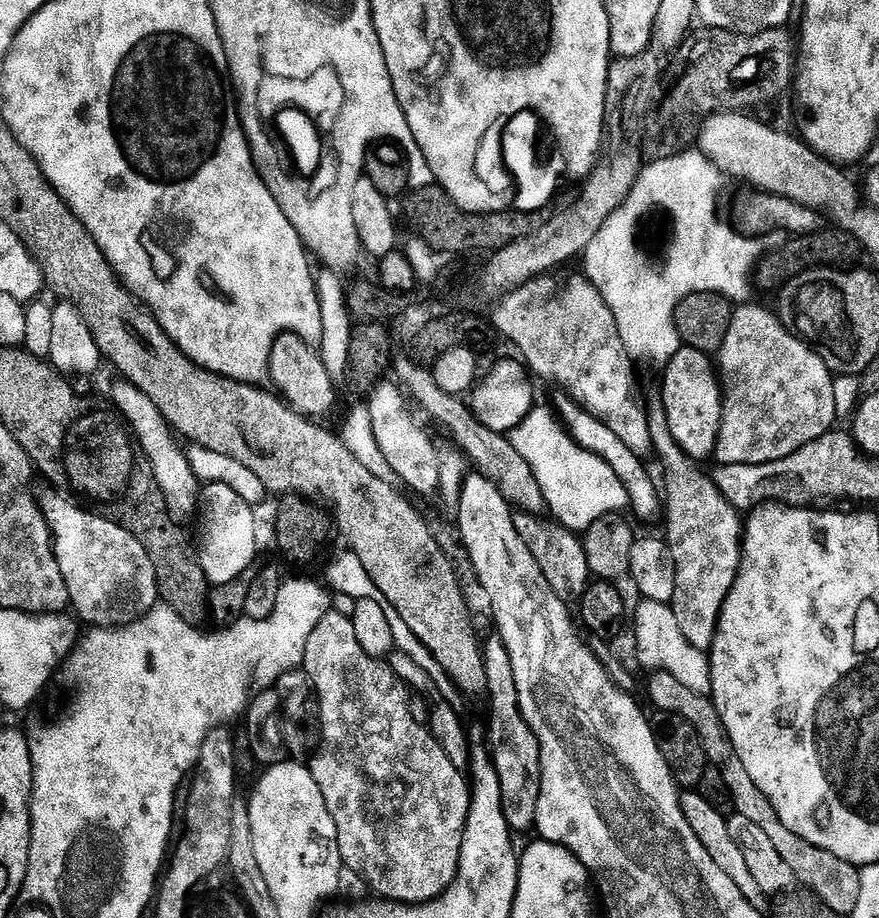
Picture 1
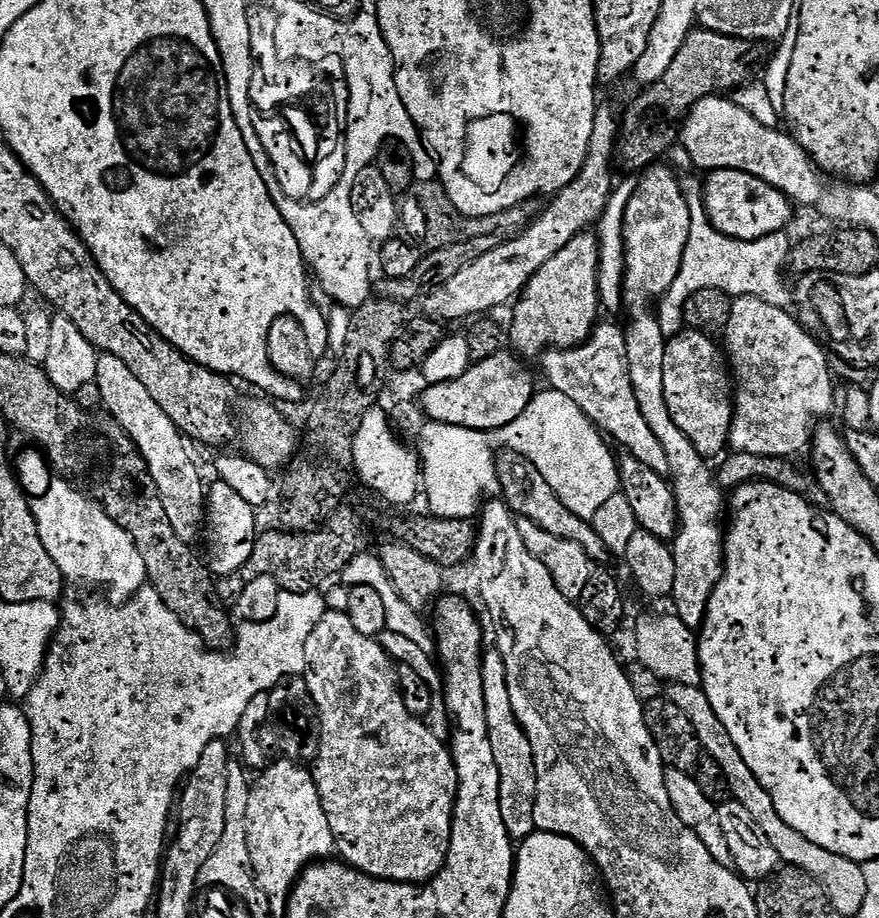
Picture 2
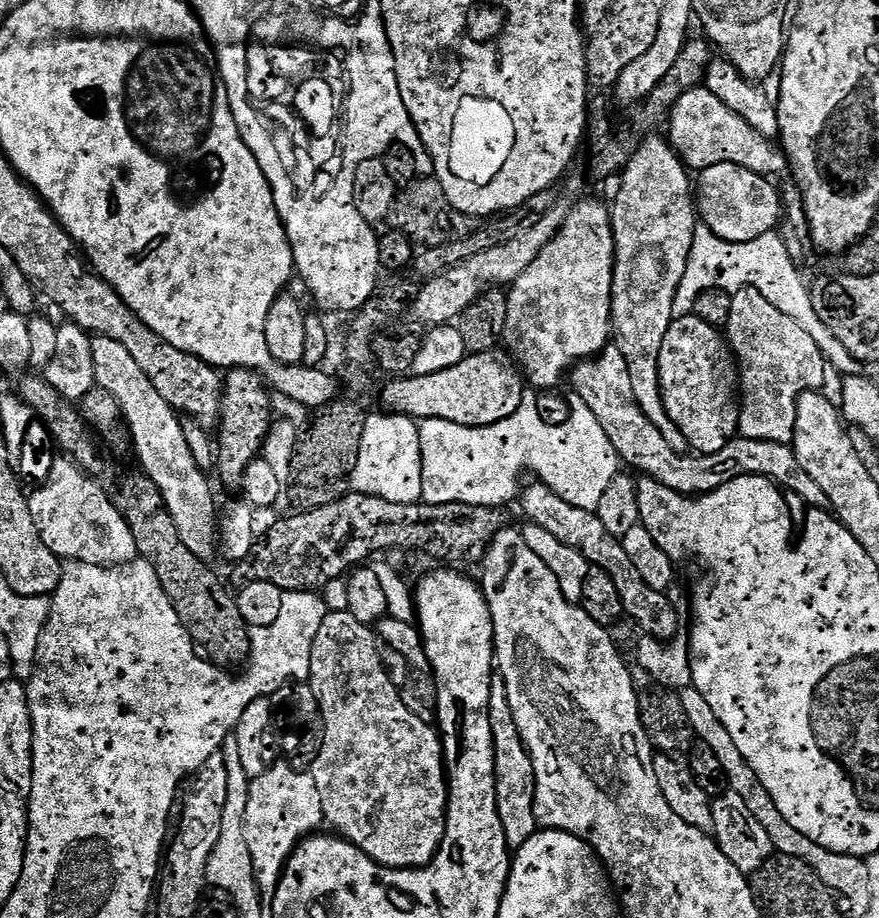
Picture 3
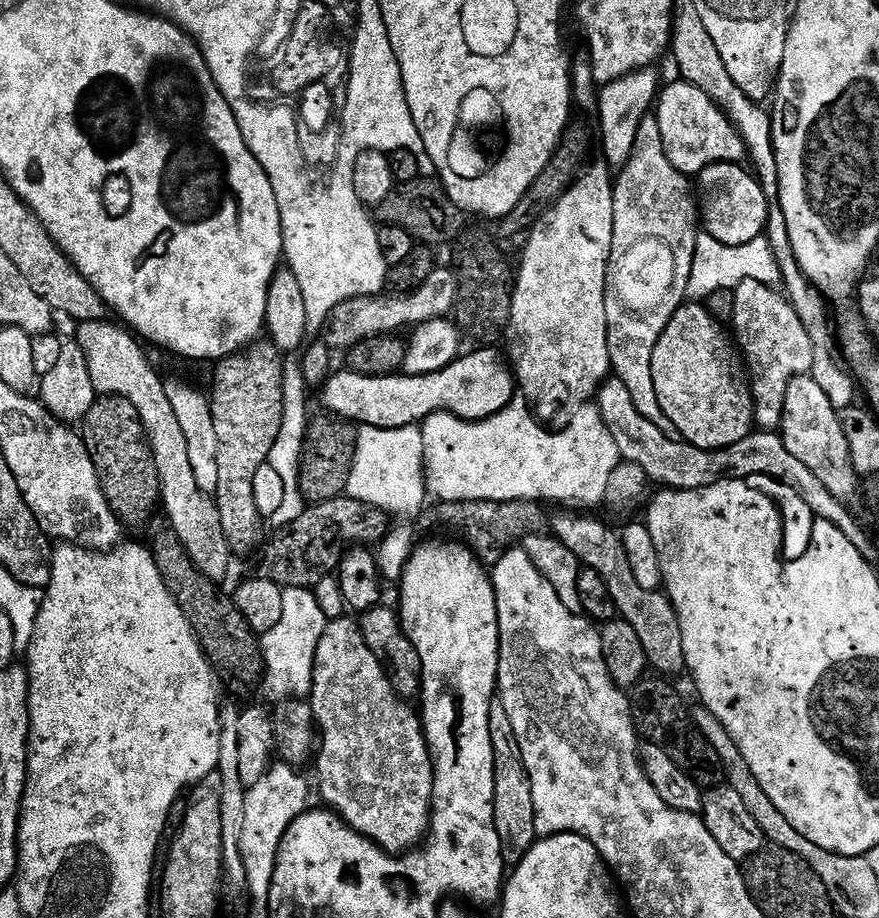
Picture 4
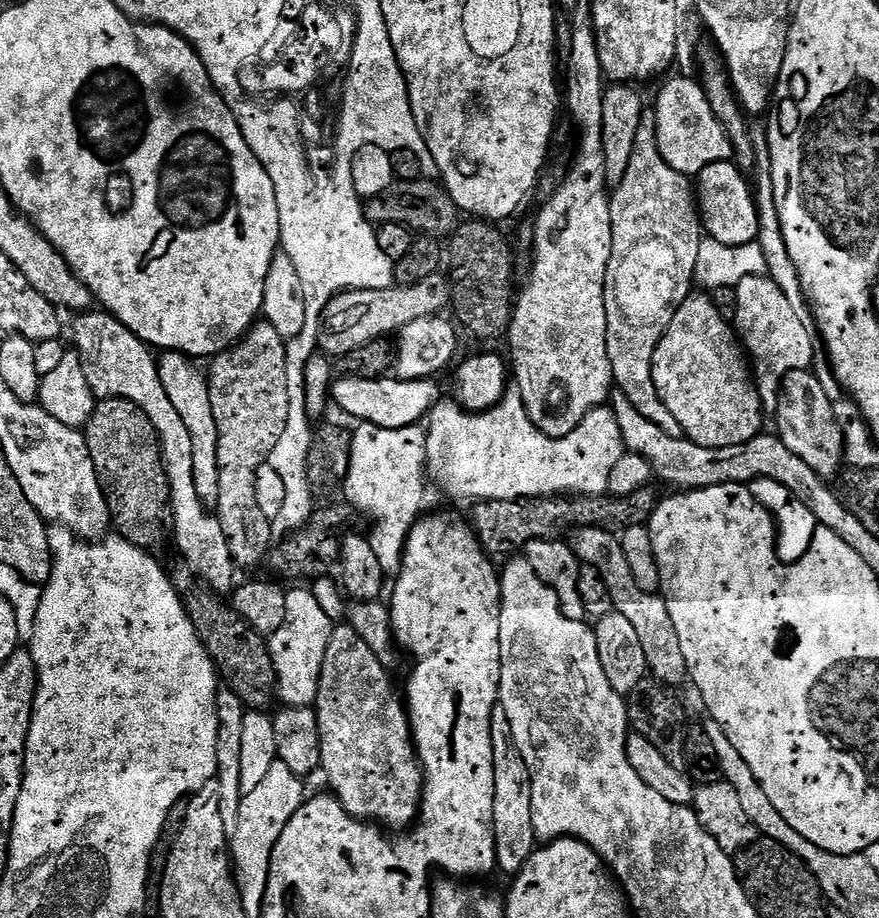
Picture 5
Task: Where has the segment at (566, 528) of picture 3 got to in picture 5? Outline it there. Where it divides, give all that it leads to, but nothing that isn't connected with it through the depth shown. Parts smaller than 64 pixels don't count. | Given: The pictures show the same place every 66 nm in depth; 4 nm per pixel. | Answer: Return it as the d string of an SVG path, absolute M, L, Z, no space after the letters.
M577 527L572 534L566 540L568 547L577 560L602 574L602 582L606 582L606 590L610 590L614 611L622 614L638 634L649 673L665 686L685 683L688 680L686 658L682 658L682 646L678 643L674 622L670 622L670 612L666 610L664 598L655 592L642 590L638 587L638 582L634 582L634 574L630 574L630 566L626 563L626 554L622 554L619 535L606 528L582 527Z

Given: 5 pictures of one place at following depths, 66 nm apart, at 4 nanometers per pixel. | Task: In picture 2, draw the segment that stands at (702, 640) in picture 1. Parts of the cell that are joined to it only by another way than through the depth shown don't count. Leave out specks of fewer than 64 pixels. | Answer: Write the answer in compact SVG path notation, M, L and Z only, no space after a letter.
M652 166L639 177L640 185L632 192L632 197L627 197L624 205L624 282L622 285L622 308L628 311L628 326L623 329L625 350L624 357L628 360L630 370L630 382L634 386L634 398L638 398L638 406L642 418L654 430L654 438L662 442L662 450L668 455L668 467L671 472L670 488L676 498L676 515L678 527L670 547L674 554L674 590L670 597L670 603L674 607L674 615L686 626L693 630L699 629L704 622L704 615L708 609L710 598L718 586L720 579L724 577L724 541L722 532L716 529L716 515L720 507L725 507L726 496L717 479L708 470L705 457L690 446L690 438L674 426L674 420L666 406L666 395L663 394L662 364L666 337L660 329L660 321L654 311L654 305L661 298L667 296L670 286L674 286L674 278L678 278L684 251L690 238L690 206L686 195L686 188L676 181L676 176L668 168Z

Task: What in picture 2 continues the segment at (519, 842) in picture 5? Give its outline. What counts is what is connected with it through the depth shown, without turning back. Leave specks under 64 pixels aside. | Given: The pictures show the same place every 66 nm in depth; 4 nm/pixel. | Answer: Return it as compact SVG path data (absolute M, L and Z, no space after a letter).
M495 650L485 651L480 662L482 694L486 698L486 726L494 762L498 762L498 806L502 806L502 822L513 841L519 842L537 831L534 822L534 802L538 790L538 774L534 766L534 750L530 738L522 730L510 706L510 686L506 682L506 662Z

